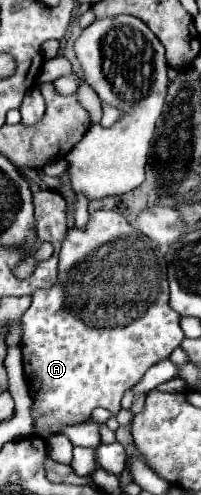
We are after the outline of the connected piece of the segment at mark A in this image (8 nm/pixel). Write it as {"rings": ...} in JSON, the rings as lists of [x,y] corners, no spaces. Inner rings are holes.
{"rings":[[[100,210],[90,214],[84,230],[70,228],[60,250],[58,282],[50,290],[36,290],[22,318],[22,362],[34,400],[34,434],[44,436],[66,424],[80,424],[98,406],[116,414],[124,392],[136,386],[152,364],[168,358],[184,340],[178,320],[180,314],[168,306],[166,260],[162,252],[154,242],[150,246],[150,238],[138,234],[120,212]],[[90,316],[110,316],[110,326],[94,326]]]}

